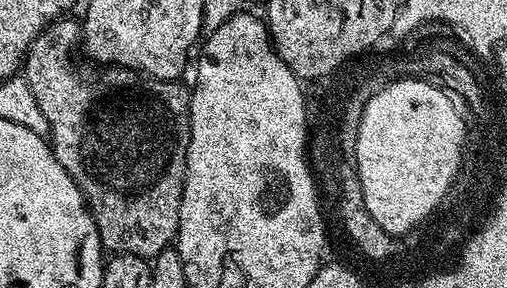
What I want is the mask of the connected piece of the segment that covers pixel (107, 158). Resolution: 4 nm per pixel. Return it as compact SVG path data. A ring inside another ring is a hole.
M62 16L57 21L50 24L45 31L35 41L29 45L28 50L25 52L25 60L23 63L23 76L27 80L27 84L31 84L31 93L34 94L35 100L39 104L39 108L43 111L43 116L47 116L47 124L49 125L49 132L47 135L48 141L51 143L53 148L53 154L59 160L59 164L63 164L63 168L67 168L67 172L71 176L71 180L75 180L75 184L80 188L82 196L85 198L85 205L88 206L89 211L93 214L93 219L97 225L97 231L101 237L101 245L106 251L112 252L113 254L134 254L140 258L146 260L152 260L157 257L159 252L170 249L174 245L177 237L177 229L179 228L179 204L181 203L181 193L183 192L183 180L185 179L185 157L187 156L187 148L189 147L189 96L190 91L185 90L180 85L180 81L174 80L171 82L164 82L158 78L146 78L144 74L136 74L133 70L123 70L119 66L107 66L104 68L97 68L94 74L88 74L85 70L80 70L77 67L77 62L73 59L73 53L79 50L79 43L81 41L81 28L80 25L75 21L72 22L72 17Z

